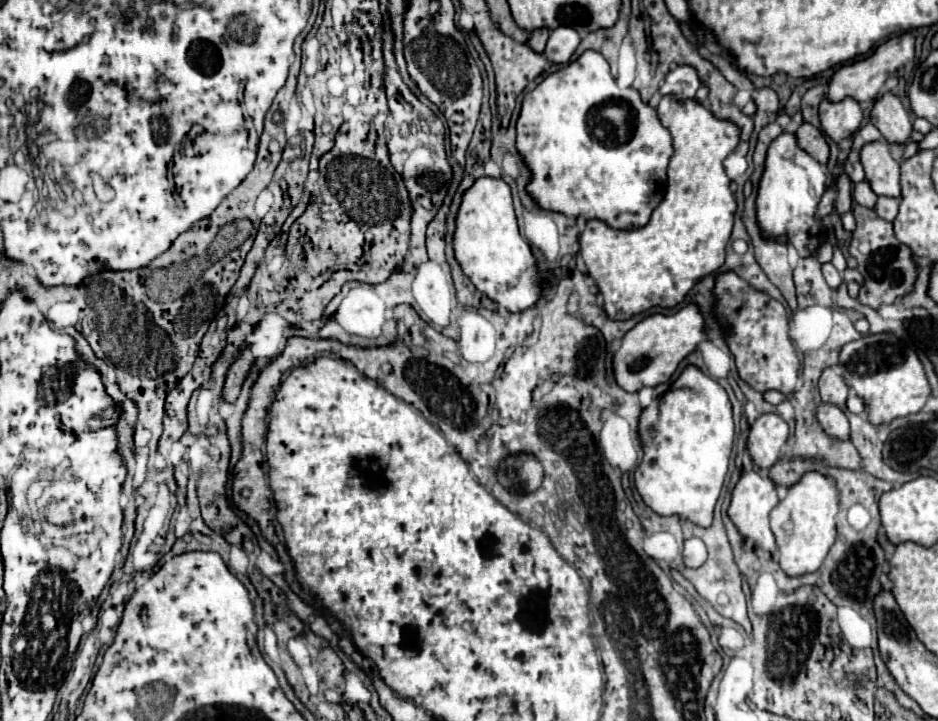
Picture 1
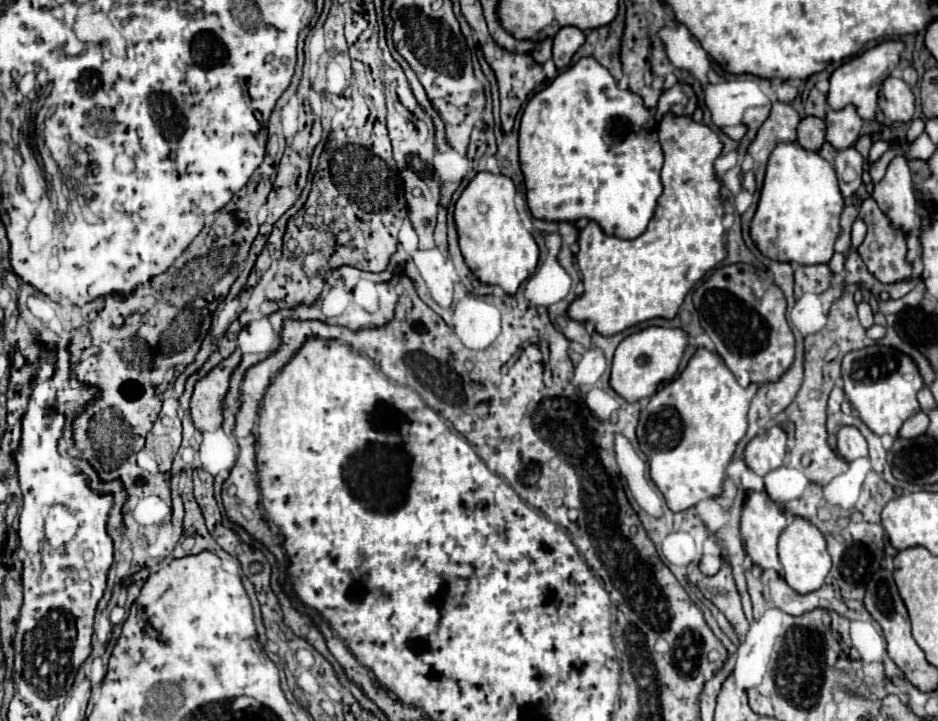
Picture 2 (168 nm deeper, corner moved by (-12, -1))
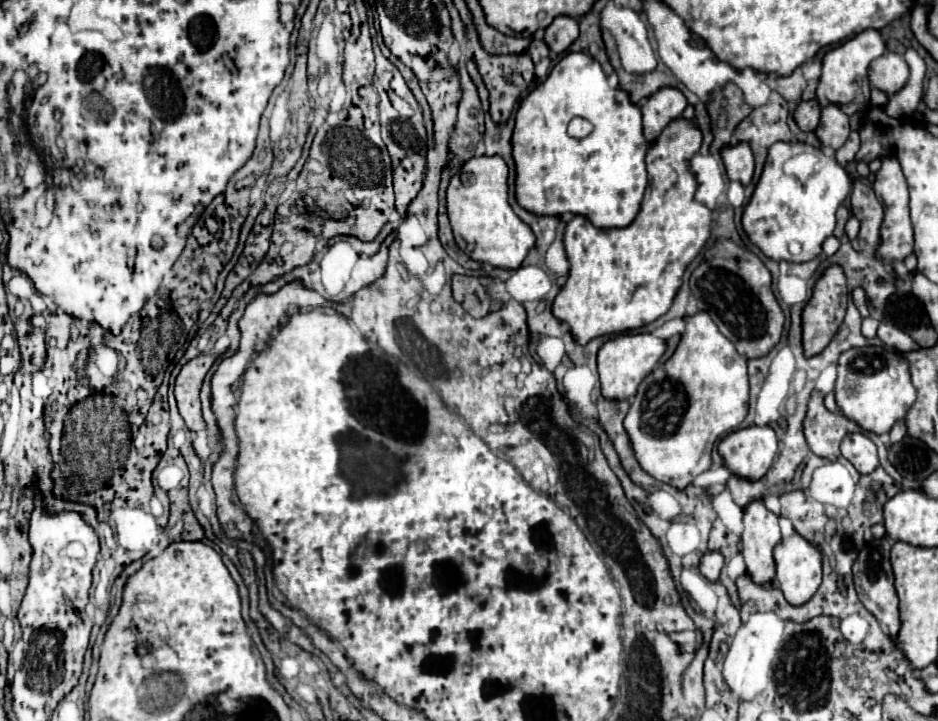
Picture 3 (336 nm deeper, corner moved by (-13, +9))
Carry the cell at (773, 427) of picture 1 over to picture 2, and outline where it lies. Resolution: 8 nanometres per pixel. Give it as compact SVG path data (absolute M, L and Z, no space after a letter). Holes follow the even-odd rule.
M771 427L767 431L761 431L755 439L747 443L743 451L743 461L755 475L765 477L769 471L775 471L783 465L785 443L787 443L787 433L781 427Z

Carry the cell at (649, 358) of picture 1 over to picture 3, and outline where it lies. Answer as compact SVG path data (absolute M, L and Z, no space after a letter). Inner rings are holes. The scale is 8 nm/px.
M622 333L602 345L598 351L598 373L602 383L602 395L612 401L622 401L636 395L638 385L646 375L650 375L660 357L666 353L666 339L652 333Z

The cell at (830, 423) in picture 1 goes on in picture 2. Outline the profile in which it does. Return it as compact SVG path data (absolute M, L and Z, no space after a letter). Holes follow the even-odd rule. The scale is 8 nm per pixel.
M843 427L837 433L837 449L847 461L867 457L867 441L855 427Z

